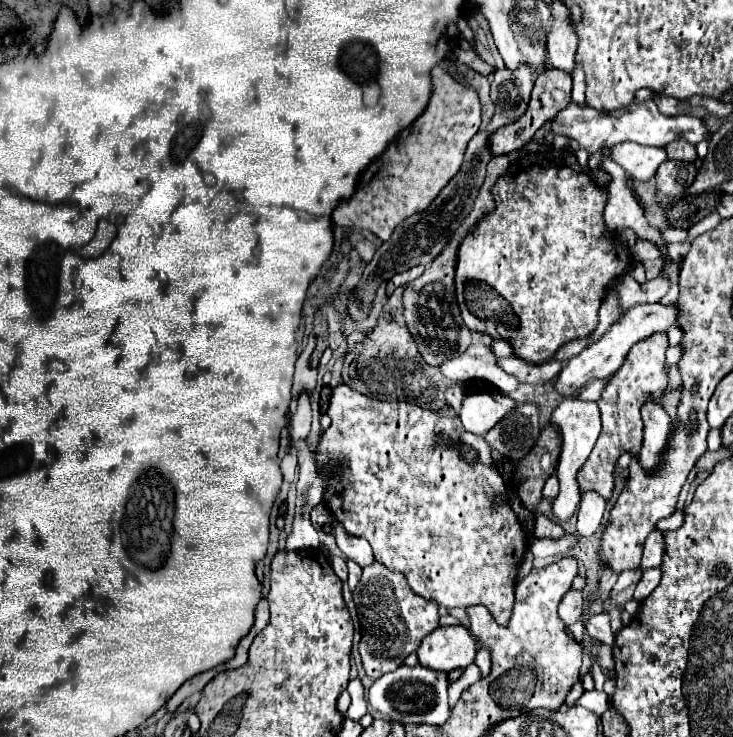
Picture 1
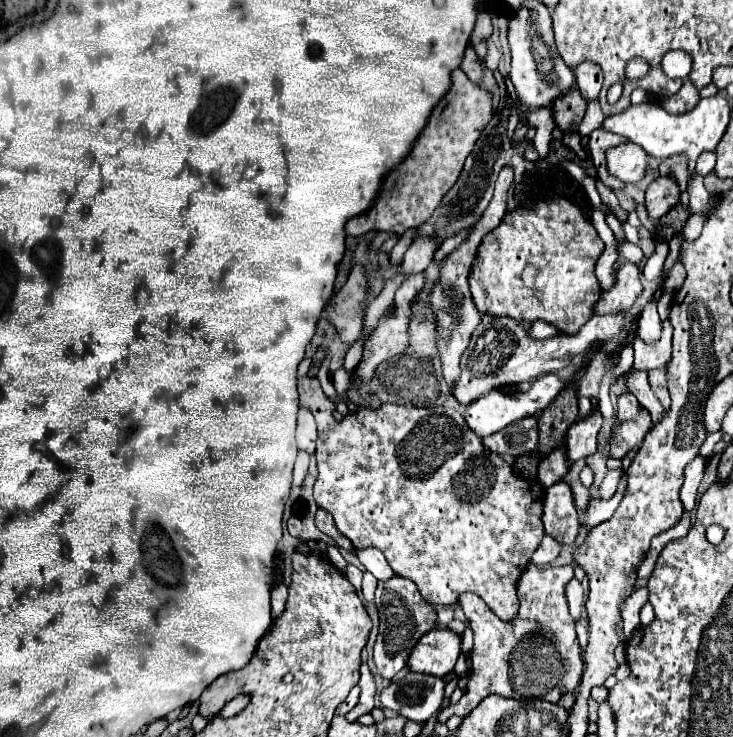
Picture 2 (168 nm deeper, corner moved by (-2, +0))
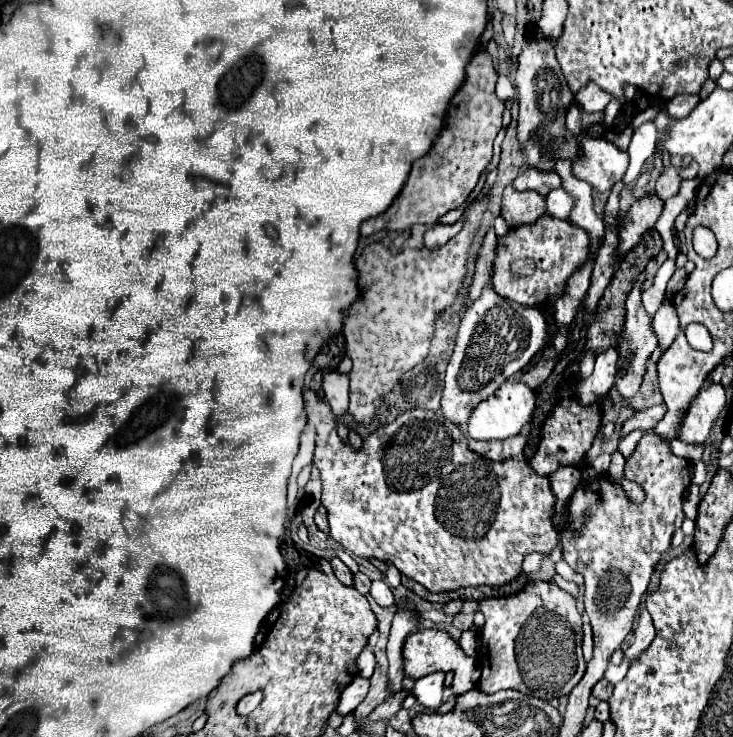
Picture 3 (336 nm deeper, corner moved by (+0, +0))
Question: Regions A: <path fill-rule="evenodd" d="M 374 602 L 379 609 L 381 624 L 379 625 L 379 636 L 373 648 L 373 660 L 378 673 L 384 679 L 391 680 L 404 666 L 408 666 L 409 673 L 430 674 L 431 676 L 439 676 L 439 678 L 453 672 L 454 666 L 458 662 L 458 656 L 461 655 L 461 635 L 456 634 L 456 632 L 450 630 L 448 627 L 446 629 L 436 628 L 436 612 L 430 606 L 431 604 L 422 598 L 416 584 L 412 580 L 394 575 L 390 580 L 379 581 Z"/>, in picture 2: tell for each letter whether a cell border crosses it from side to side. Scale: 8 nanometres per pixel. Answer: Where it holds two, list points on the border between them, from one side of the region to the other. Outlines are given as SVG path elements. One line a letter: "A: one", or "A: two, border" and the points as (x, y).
A: two, border (435, 627), (427, 631), (416, 642), (405, 661), (406, 665)

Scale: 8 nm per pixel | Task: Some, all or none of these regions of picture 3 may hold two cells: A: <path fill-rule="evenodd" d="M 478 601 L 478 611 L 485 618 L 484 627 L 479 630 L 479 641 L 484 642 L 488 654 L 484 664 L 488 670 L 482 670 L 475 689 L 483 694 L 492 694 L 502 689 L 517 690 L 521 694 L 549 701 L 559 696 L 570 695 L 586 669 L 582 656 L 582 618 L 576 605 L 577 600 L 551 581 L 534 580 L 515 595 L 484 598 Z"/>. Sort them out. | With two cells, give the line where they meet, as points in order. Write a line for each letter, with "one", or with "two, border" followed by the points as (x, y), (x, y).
A: one

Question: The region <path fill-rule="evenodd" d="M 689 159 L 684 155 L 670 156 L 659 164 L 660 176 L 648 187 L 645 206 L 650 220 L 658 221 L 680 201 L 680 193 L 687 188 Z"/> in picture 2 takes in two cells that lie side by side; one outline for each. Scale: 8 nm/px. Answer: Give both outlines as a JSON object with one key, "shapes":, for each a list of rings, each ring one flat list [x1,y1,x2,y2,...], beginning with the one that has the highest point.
{"shapes":[[[684,155,670,156,670,159,661,160,659,164,660,176,671,176,678,183,680,193,687,188,687,169,689,159]],[[659,176,648,187,645,206,650,220,658,221,680,201,678,183,671,176]]]}

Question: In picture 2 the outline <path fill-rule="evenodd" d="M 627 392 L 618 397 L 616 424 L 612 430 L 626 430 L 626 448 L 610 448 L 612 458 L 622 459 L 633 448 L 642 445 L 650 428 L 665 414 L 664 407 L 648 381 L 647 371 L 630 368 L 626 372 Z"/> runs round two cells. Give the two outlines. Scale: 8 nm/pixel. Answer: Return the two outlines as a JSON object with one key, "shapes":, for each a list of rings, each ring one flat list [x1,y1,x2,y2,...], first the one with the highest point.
{"shapes":[[[630,368,626,372,626,388,627,392,635,396,638,403,653,415,653,424,659,422,665,414,664,407,659,403,658,398,648,381,647,371,643,369]],[[631,392,618,397,616,424,612,430,626,430,626,448,610,448,612,458,622,459,633,448,642,442,653,426,653,415,647,411]]]}

